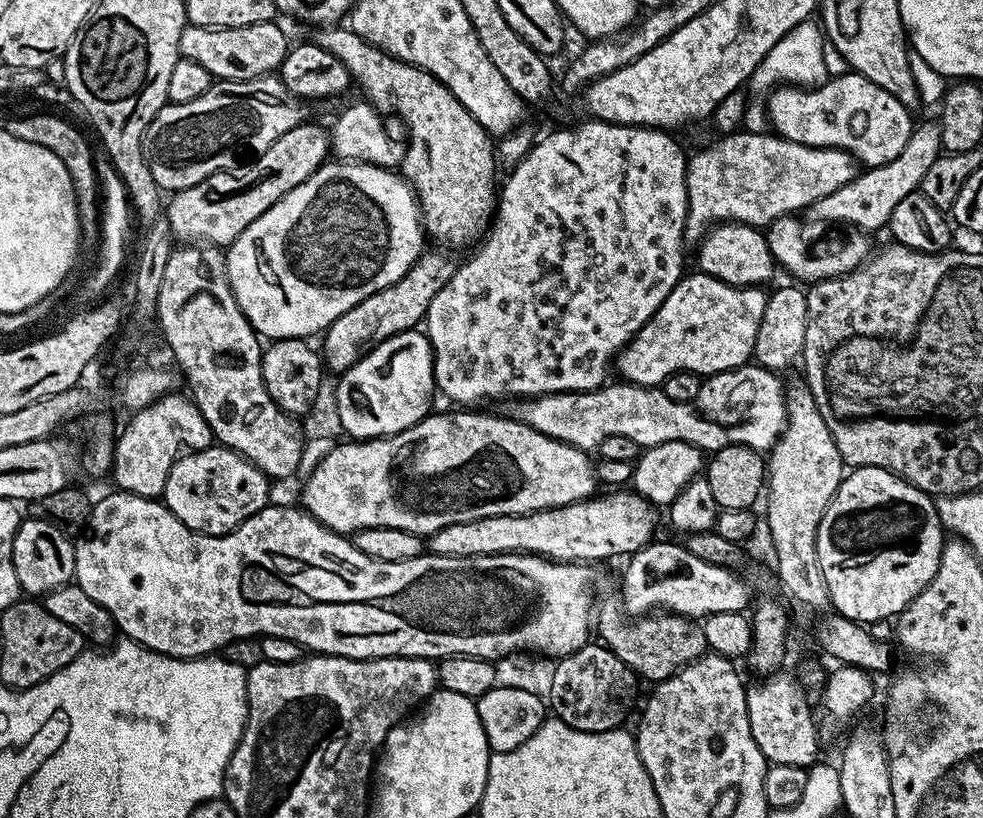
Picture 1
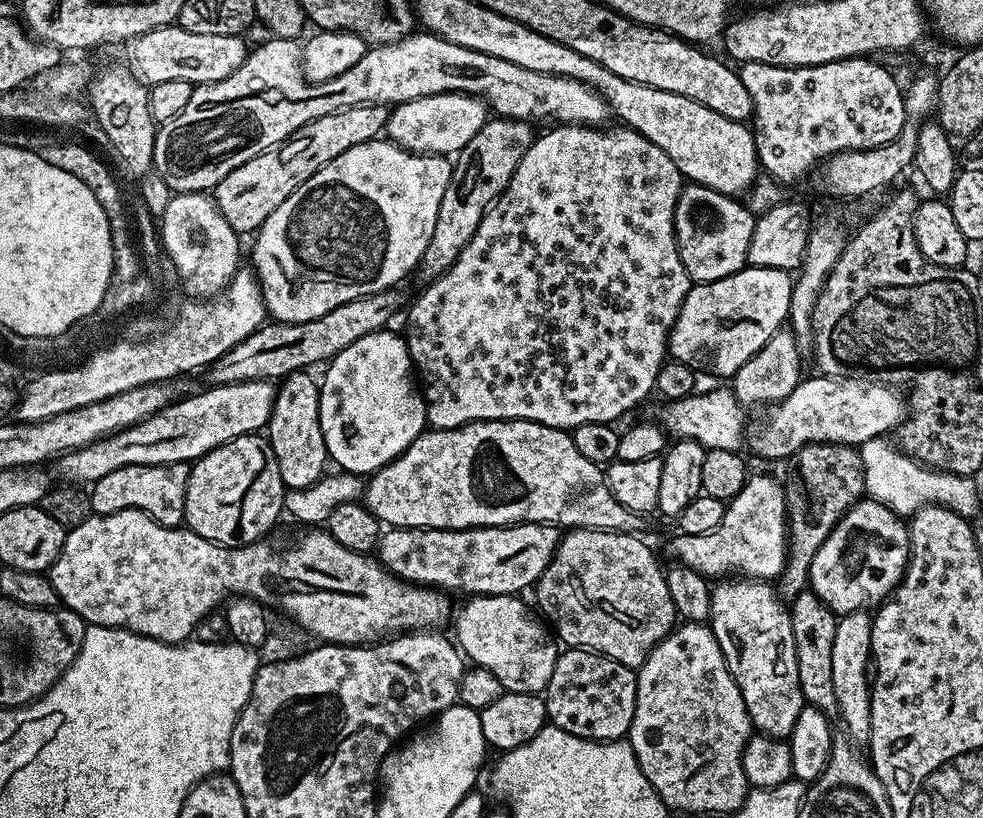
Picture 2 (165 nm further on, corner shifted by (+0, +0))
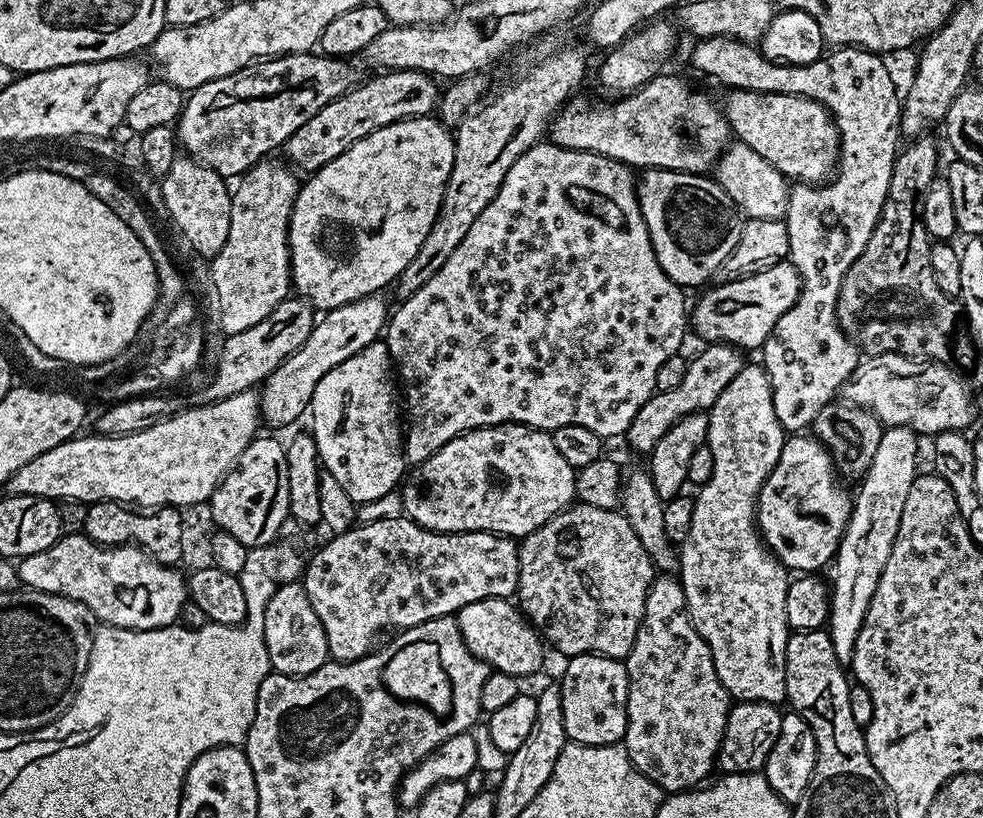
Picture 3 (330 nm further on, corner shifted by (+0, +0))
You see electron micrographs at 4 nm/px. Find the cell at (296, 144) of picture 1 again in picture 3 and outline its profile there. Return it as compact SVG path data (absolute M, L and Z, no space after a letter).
M387 70L376 74L373 80L357 83L346 94L334 98L310 122L298 126L294 134L282 146L287 163L295 166L301 173L317 172L326 162L334 162L338 154L350 150L354 142L366 138L374 130L382 126L390 126L399 120L409 120L415 116L427 116L435 113L438 101L442 95L441 89L436 89L437 81L427 72L389 72Z

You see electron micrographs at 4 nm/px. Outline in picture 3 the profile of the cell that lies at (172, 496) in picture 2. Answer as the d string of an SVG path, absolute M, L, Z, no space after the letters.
M100 500L88 505L83 535L89 536L96 544L115 546L135 544L144 549L152 559L160 564L176 566L181 563L182 518L179 507L153 507L151 510L133 510L127 504L117 504L115 500Z

